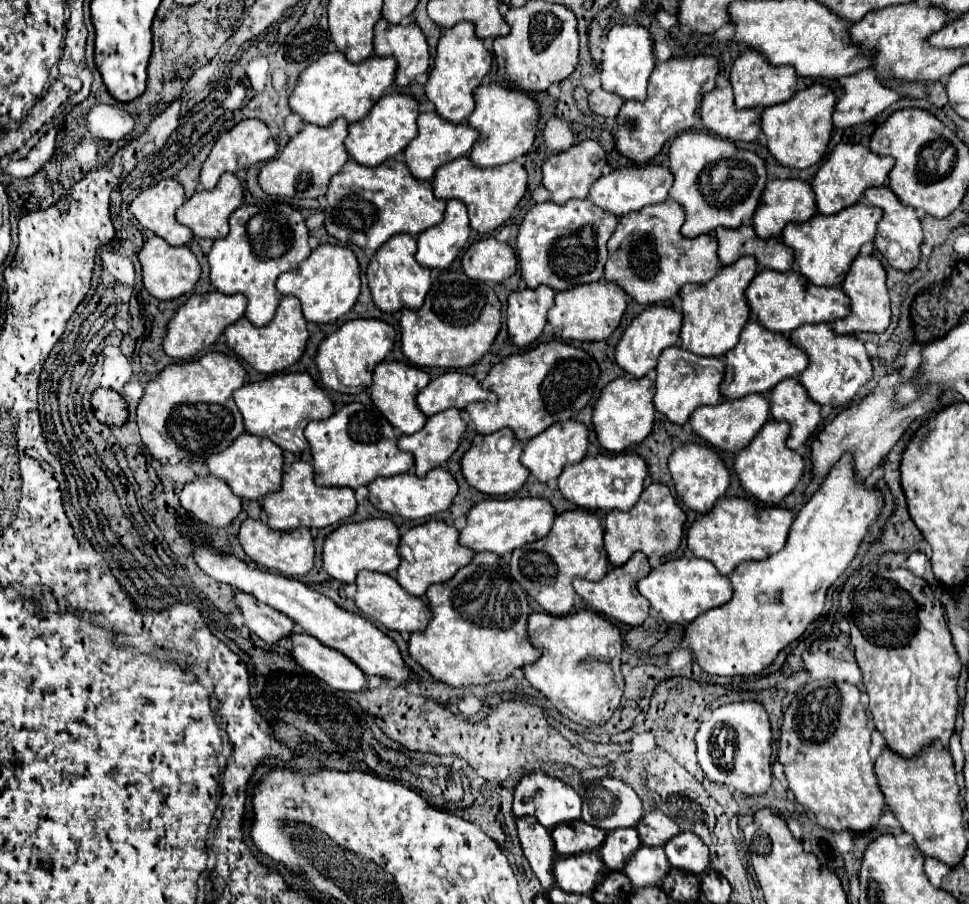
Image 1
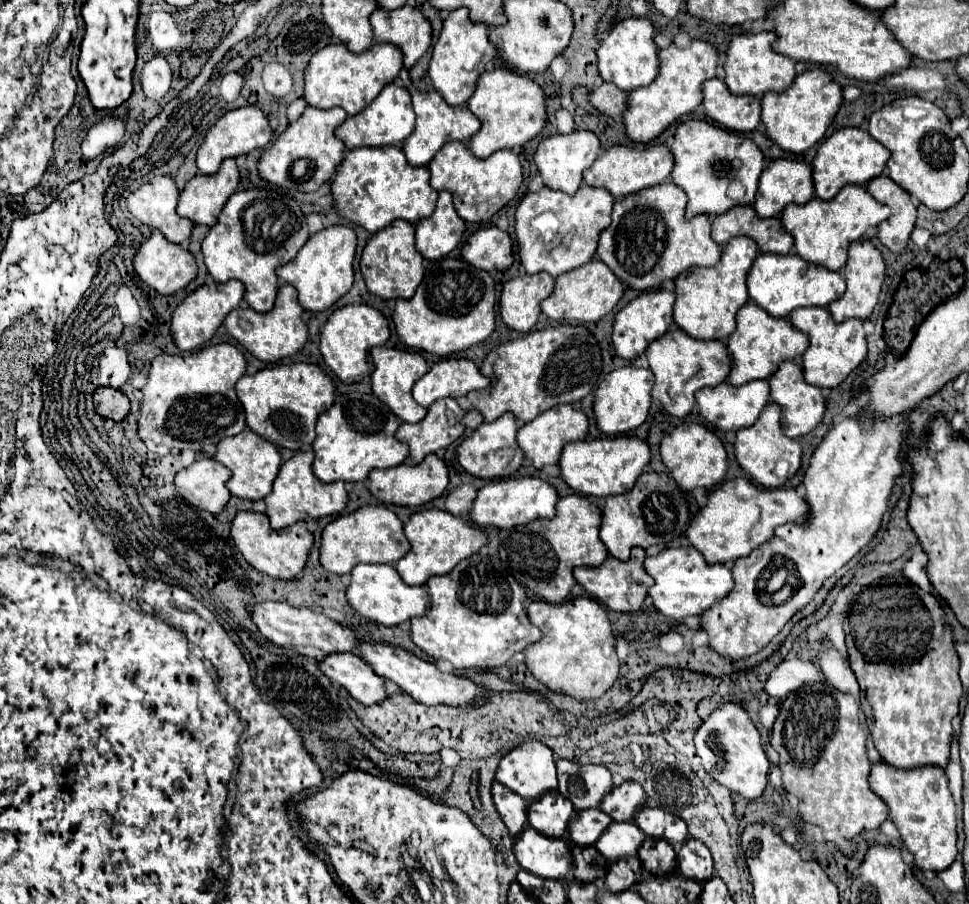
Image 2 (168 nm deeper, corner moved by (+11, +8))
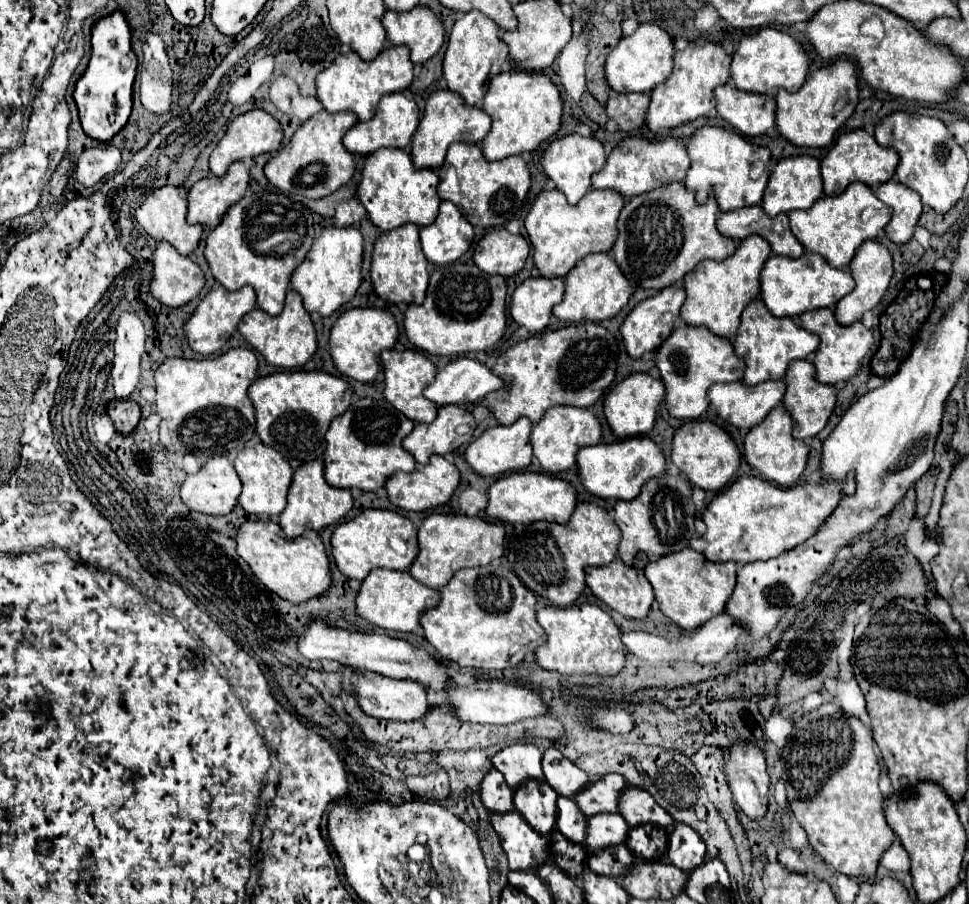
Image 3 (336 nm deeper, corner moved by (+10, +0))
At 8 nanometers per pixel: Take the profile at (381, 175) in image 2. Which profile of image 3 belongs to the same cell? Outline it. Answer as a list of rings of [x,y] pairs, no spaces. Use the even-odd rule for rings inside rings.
[[[380,148],[366,156],[362,180],[356,186],[356,196],[360,204],[366,208],[368,220],[388,232],[402,224],[416,224],[416,226],[430,226],[438,214],[440,198],[436,194],[438,174],[432,170],[418,170],[412,166],[410,156],[400,148]]]

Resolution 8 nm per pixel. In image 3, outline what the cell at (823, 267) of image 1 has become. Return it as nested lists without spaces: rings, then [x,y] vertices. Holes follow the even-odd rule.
[[[854,182],[840,196],[820,198],[812,208],[794,210],[788,214],[788,218],[792,234],[808,252],[820,254],[830,266],[844,270],[848,268],[858,246],[864,240],[876,238],[878,232],[884,230],[884,226],[892,218],[892,210],[884,202],[880,202],[868,186],[864,186],[862,182]]]

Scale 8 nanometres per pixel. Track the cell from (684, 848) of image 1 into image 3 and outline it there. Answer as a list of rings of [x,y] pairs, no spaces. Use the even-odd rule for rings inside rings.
[[[628,788],[622,794],[618,812],[626,818],[630,828],[644,824],[654,824],[662,828],[674,826],[674,818],[670,818],[670,814],[664,808],[660,808],[646,790],[640,788]]]

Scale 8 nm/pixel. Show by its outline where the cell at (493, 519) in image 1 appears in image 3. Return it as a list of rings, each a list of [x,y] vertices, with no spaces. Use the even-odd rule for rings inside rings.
[[[514,472],[498,478],[488,488],[486,518],[502,524],[532,524],[538,520],[564,524],[576,506],[576,490],[558,478],[534,472]]]

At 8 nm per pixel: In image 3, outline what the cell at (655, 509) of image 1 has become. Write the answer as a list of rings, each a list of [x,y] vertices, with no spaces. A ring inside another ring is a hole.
[[[666,474],[648,480],[634,500],[620,500],[614,506],[614,522],[622,532],[622,540],[618,546],[620,560],[630,566],[638,552],[646,552],[648,556],[664,556],[684,550],[690,536],[694,534],[694,516],[696,508],[692,502],[692,484],[686,476]]]

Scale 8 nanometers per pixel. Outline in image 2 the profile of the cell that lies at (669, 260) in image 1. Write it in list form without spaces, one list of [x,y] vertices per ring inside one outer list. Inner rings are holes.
[[[673,182],[657,184],[649,190],[641,190],[641,194],[631,194],[629,198],[615,200],[613,206],[613,222],[611,226],[601,234],[597,258],[605,262],[629,288],[635,290],[651,290],[659,288],[663,280],[673,280],[681,272],[685,272],[691,266],[713,266],[721,258],[721,246],[711,240],[711,220],[707,214],[697,214],[697,218],[687,220],[685,218],[685,204],[687,196],[685,192],[675,186]]]

